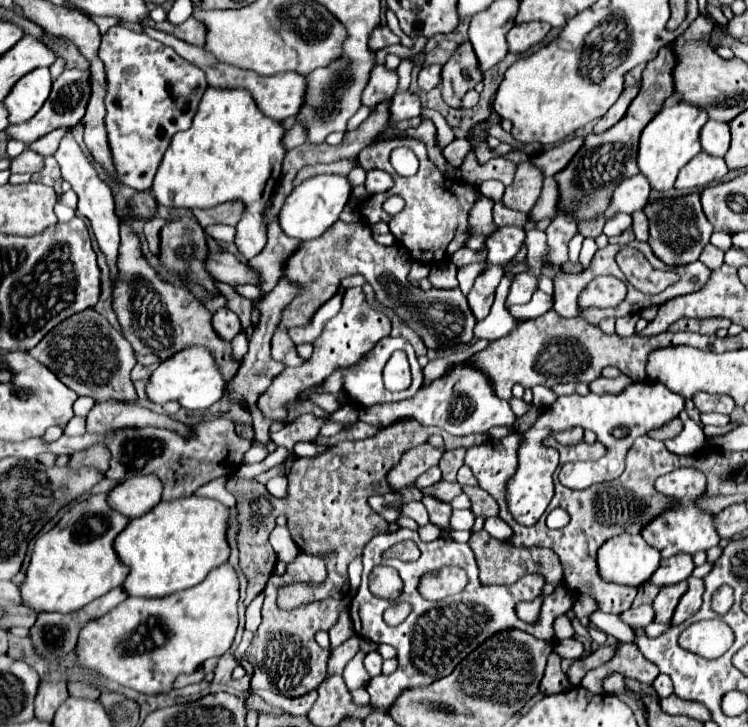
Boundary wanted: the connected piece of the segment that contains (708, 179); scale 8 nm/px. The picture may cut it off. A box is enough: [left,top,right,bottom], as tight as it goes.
[674,151,728,191]

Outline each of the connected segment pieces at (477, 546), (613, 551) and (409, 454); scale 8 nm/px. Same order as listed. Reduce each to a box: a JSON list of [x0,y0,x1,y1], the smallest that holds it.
[[468,531,562,585],[598,535,660,587],[388,443,442,491]]

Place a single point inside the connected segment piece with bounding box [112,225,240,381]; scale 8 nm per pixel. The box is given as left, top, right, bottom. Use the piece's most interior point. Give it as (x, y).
(158, 320)

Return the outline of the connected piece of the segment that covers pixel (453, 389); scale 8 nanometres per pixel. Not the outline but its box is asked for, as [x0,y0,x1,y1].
[360,365,516,435]

